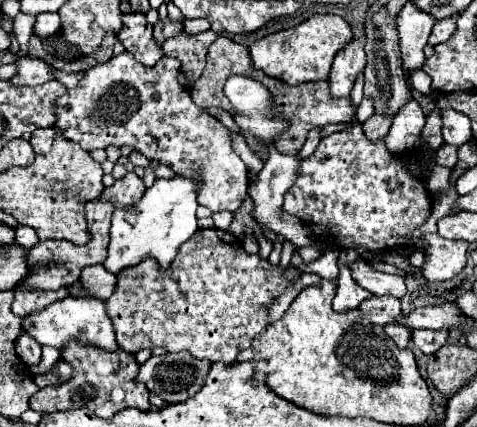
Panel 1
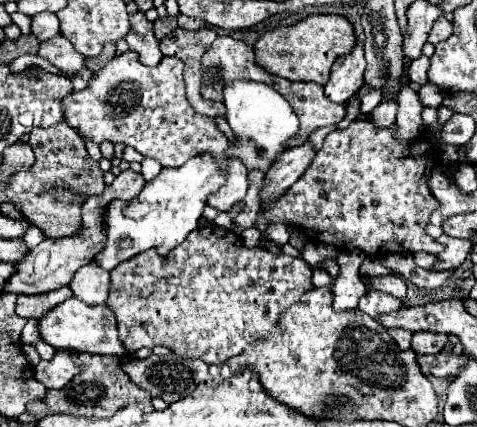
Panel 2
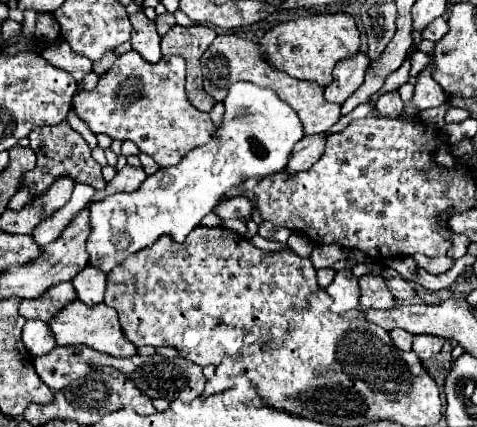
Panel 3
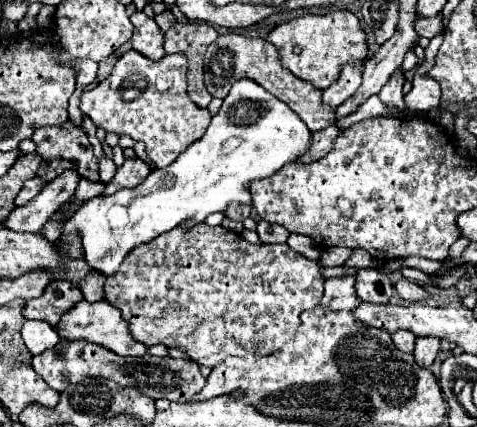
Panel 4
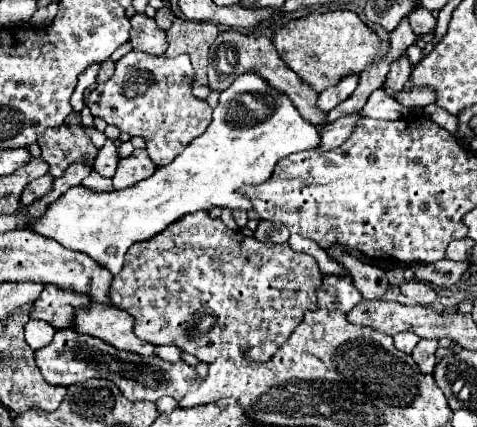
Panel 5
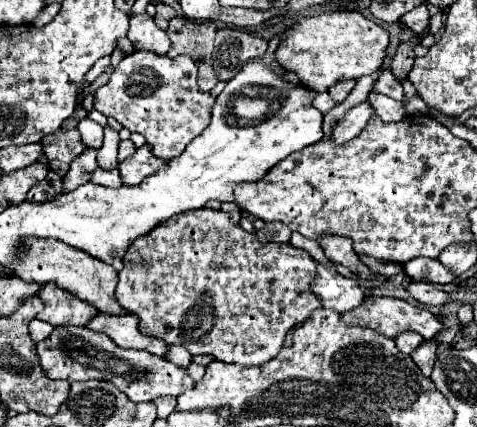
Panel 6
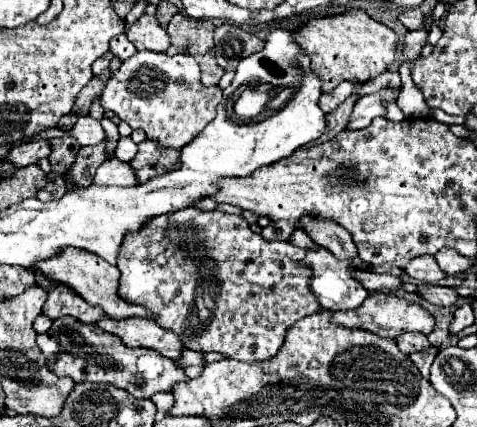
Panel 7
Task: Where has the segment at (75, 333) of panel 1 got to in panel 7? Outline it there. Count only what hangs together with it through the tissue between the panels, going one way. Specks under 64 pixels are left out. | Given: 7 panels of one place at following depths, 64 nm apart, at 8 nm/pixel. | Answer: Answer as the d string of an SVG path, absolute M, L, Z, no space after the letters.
M102 316L96 326L118 336L128 348L150 348L174 362L180 358L180 340L176 340L172 332L164 332L164 328L156 328L156 324L152 324L148 318L132 316L114 320L110 316Z

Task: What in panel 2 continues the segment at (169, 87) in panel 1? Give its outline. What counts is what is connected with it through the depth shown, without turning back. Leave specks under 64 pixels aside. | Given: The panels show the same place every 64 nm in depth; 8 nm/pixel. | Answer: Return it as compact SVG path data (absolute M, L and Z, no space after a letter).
M128 50L94 72L84 90L70 92L64 98L64 122L84 140L92 140L96 144L108 140L112 144L132 146L140 154L158 160L164 168L180 168L202 152L212 154L220 168L228 172L228 184L212 192L206 198L206 204L218 212L228 212L246 196L248 170L236 156L226 152L228 140L218 130L214 118L198 114L186 100L182 68L182 60L172 56L164 56L158 66L150 68L140 64L138 56Z

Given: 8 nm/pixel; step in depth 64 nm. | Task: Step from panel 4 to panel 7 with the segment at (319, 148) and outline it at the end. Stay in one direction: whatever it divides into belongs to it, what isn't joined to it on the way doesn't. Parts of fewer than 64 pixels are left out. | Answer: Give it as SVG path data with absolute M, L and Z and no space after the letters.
M380 90L376 94L362 96L354 104L354 110L352 110L352 116L348 120L346 130L362 130L362 128L366 128L376 116L386 114L386 110L382 106L382 100L396 100L396 98L398 98L398 92L394 92L394 90Z

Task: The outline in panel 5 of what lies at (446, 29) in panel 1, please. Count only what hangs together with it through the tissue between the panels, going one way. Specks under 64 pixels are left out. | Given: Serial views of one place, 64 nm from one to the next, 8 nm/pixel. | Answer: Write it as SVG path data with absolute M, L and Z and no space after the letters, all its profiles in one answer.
M414 8L410 14L410 26L412 30L418 34L418 36L424 36L424 34L430 34L436 30L436 18L430 14L430 12L424 12L424 8Z

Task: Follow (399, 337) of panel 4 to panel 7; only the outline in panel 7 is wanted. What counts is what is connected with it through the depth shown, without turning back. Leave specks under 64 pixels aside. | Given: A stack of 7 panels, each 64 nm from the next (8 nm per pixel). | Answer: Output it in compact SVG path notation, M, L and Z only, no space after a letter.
M406 332L400 338L396 338L396 342L398 342L400 352L404 352L404 354L412 354L412 352L420 352L424 348L430 348L428 338L420 332Z

